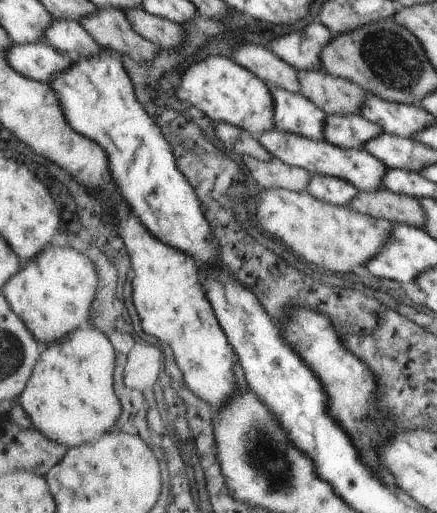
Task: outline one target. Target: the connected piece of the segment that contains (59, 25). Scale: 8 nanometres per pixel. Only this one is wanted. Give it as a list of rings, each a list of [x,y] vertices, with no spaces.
[[[58,20],[48,28],[46,42],[62,52],[80,54],[92,58],[104,52],[104,47],[88,32],[81,22]]]

